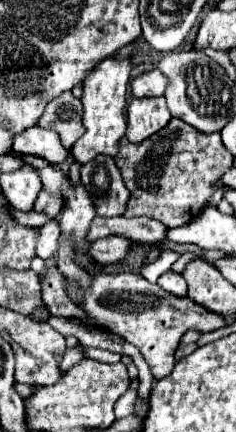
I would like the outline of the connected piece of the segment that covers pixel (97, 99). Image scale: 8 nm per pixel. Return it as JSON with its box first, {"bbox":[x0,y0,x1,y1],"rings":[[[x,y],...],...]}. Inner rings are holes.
{"bbox":[70,55,132,165],"rings":[[[110,55],[108,59],[100,61],[88,73],[88,77],[86,77],[86,81],[82,85],[84,87],[84,95],[82,95],[82,105],[84,105],[82,123],[86,127],[86,133],[70,149],[78,165],[86,165],[96,155],[108,155],[108,157],[116,157],[118,155],[120,139],[126,135],[124,107],[126,107],[126,89],[128,89],[130,69],[132,69],[130,59],[120,61],[114,55]]]}

